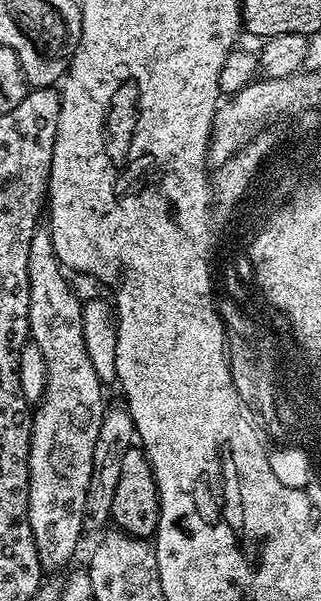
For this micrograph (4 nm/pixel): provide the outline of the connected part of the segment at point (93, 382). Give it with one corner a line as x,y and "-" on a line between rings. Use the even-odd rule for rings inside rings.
50,228
36,229
33,243
29,243
27,270
29,271
29,327
31,328
29,337
37,343
37,347
41,347
41,355
45,355
47,372
46,389
32,416
27,517
30,519
30,529
33,531
42,569
46,574
53,575
55,574
53,572
72,559
81,537
83,538
82,517
92,475
93,451
107,410
107,403
103,399
104,386
99,380
99,372
93,367
93,359
89,359
89,351
85,347
84,302
76,295
74,284
69,277
67,281
68,274
65,272
65,266
59,262
53,251

